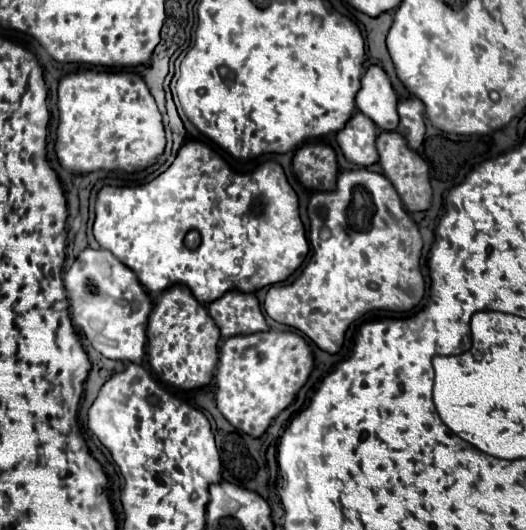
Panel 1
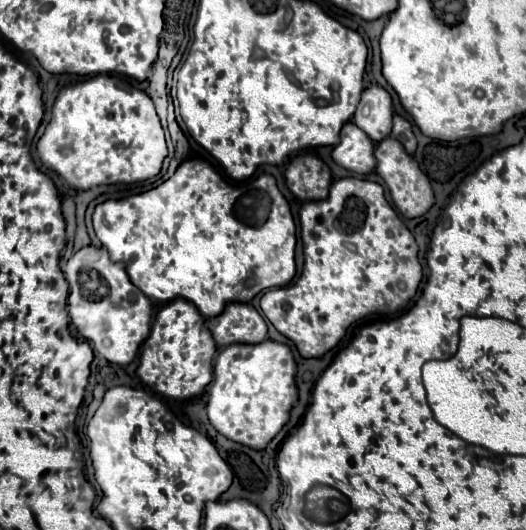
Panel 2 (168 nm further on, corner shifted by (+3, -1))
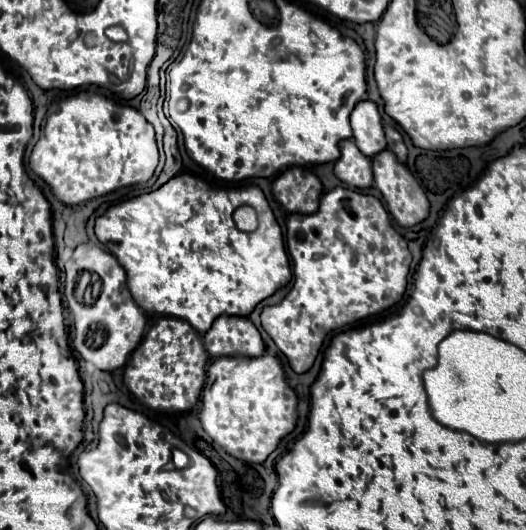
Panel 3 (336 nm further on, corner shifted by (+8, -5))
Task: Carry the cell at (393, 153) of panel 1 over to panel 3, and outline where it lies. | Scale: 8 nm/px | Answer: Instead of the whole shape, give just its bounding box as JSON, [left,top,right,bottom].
[371,151,429,227]

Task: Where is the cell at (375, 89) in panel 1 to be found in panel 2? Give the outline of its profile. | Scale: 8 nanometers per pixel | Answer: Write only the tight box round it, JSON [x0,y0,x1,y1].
[354,85,392,143]

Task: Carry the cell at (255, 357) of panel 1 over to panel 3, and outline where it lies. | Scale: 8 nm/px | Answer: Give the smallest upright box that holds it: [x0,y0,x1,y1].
[199,355,297,463]

